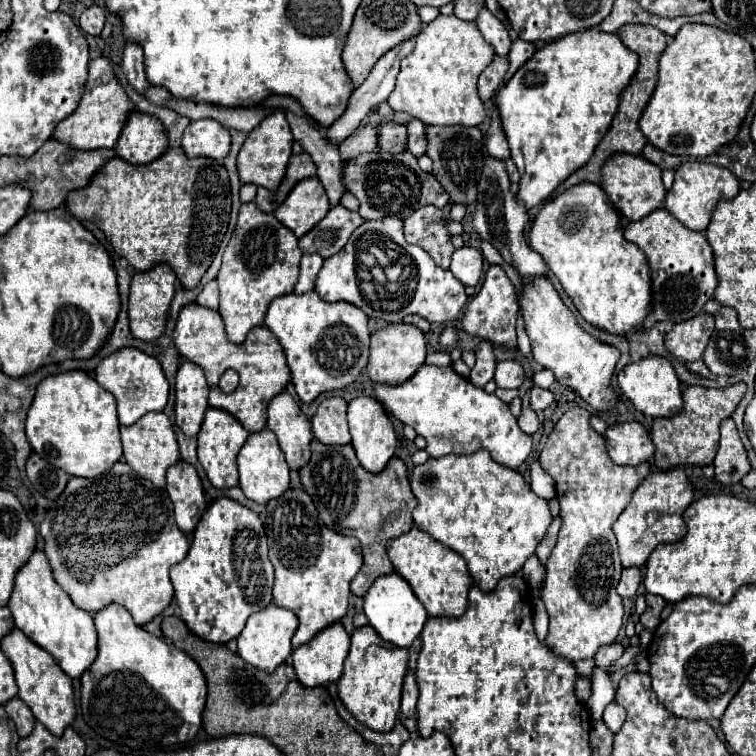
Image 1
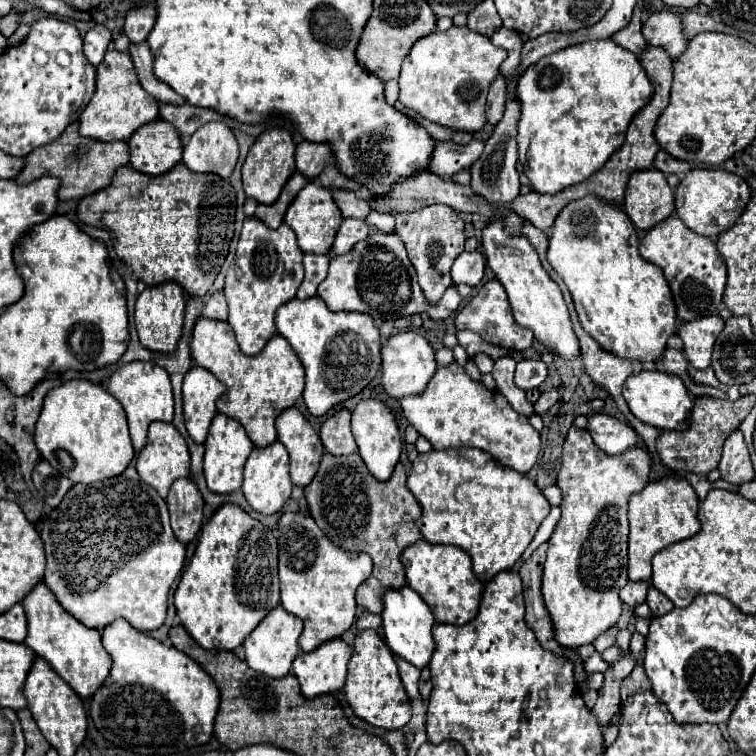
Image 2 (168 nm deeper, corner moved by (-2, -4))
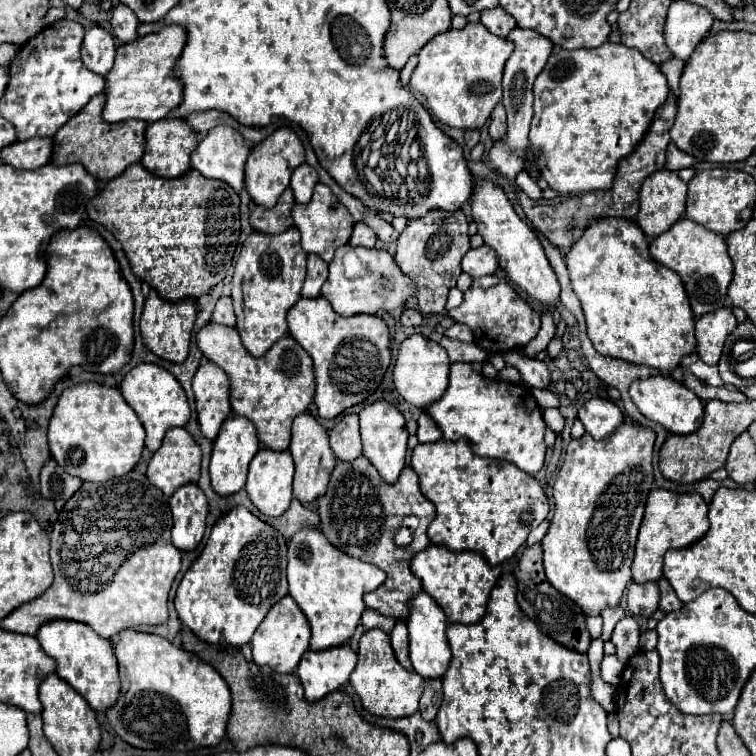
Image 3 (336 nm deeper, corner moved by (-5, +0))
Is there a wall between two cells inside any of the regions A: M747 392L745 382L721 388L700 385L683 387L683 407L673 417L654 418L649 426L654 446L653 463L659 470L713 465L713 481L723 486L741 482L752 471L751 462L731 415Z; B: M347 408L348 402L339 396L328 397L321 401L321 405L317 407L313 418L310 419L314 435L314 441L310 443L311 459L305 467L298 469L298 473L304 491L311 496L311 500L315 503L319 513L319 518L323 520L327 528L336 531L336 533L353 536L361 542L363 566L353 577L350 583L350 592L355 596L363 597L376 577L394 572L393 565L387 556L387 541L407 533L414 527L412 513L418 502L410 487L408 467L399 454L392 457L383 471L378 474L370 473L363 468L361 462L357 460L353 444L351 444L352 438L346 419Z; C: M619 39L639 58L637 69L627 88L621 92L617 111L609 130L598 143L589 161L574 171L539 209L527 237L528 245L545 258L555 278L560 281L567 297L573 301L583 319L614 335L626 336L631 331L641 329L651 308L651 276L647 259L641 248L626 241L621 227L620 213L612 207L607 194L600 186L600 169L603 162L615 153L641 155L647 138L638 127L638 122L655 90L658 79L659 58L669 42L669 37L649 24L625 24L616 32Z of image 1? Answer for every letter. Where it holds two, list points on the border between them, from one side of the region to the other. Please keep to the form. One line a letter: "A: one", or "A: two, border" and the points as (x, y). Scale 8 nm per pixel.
A: two, border (730, 417), (726, 417), (719, 424), (719, 439), (712, 464)
B: two, border (314, 440), (319, 440), (325, 444), (350, 444)
C: two, border (599, 184), (589, 181), (577, 182), (552, 196)

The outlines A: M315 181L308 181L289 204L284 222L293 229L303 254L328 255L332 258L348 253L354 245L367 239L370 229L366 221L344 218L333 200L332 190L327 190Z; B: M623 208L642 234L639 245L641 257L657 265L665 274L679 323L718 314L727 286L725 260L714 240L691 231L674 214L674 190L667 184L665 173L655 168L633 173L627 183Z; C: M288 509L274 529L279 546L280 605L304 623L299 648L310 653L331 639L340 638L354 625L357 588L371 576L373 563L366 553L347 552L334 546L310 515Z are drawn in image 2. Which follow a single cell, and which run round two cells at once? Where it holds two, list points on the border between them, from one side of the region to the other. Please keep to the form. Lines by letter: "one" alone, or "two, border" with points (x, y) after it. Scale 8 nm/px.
A: two, border (344, 218), (337, 229), (328, 254)
B: two, border (673, 214), (657, 223), (642, 234)
C: one

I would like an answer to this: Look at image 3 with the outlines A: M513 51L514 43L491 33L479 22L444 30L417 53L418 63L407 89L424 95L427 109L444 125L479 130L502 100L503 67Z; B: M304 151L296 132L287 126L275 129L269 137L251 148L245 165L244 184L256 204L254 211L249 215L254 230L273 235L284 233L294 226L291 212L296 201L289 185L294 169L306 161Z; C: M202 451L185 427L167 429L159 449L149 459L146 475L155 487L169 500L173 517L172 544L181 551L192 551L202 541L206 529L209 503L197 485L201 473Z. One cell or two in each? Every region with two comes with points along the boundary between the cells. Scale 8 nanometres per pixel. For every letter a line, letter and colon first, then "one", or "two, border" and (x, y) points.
A: one
B: two, border (289, 186), (270, 208), (261, 205), (256, 206)
C: two, border (196, 483), (185, 482), (168, 499)

